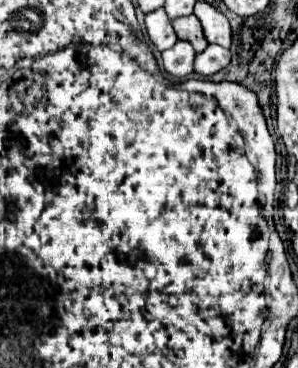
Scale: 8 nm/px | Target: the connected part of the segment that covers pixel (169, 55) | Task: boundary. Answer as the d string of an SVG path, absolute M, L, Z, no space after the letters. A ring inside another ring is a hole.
M177 41L171 49L163 51L163 67L173 77L185 77L193 73L193 57L195 57L195 51L191 43Z

